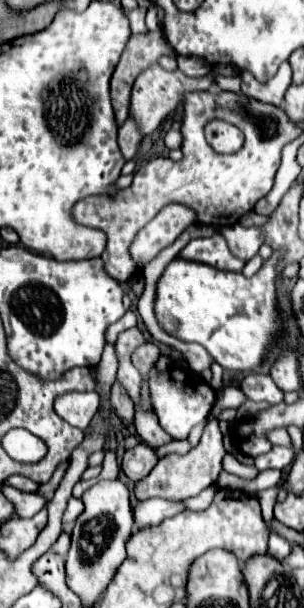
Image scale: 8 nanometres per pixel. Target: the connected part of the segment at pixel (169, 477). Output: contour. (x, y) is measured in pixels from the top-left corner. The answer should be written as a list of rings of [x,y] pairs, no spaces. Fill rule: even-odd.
[[[211,419],[209,425],[204,428],[201,441],[195,449],[191,449],[185,455],[167,455],[163,459],[159,459],[159,463],[151,469],[151,473],[135,483],[135,497],[137,499],[149,499],[149,497],[161,497],[161,499],[169,499],[169,501],[181,501],[187,497],[195,497],[199,495],[205,487],[213,485],[219,477],[221,467],[221,459],[225,455],[223,443],[221,443],[223,435],[219,428],[217,419]]]

